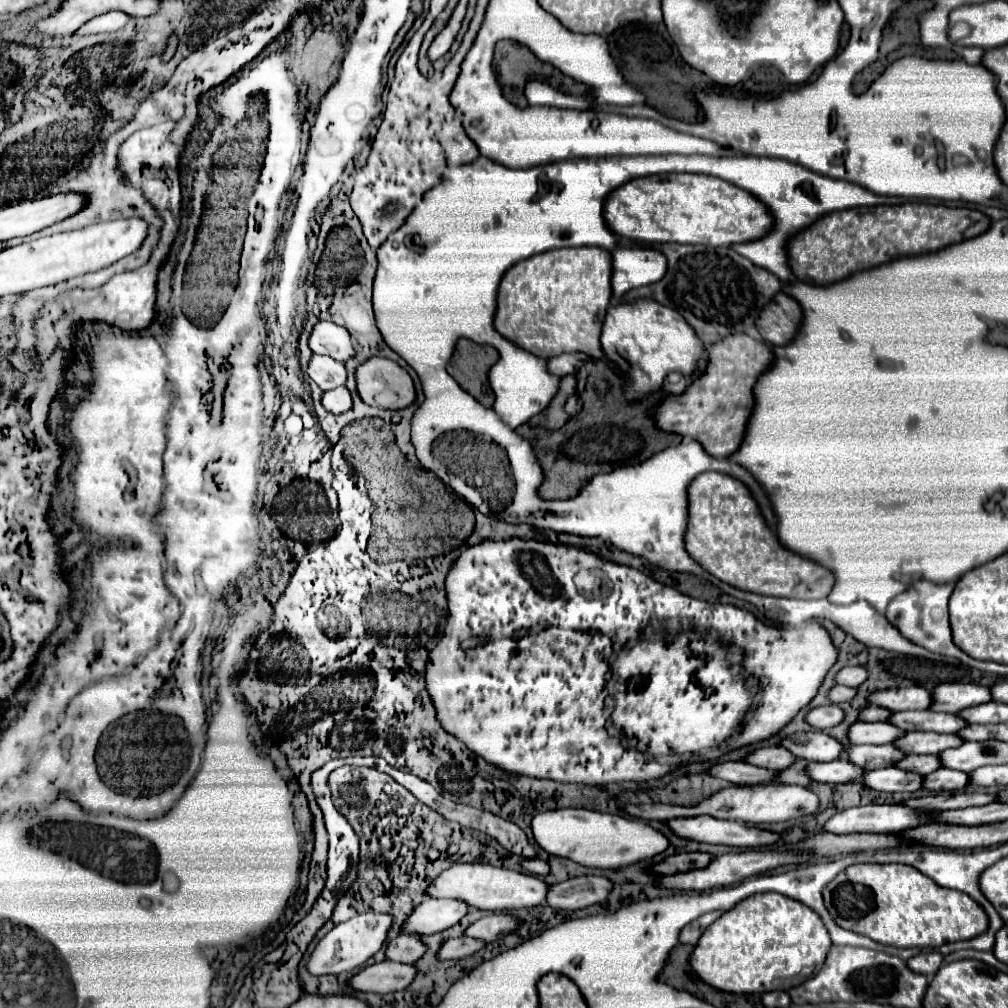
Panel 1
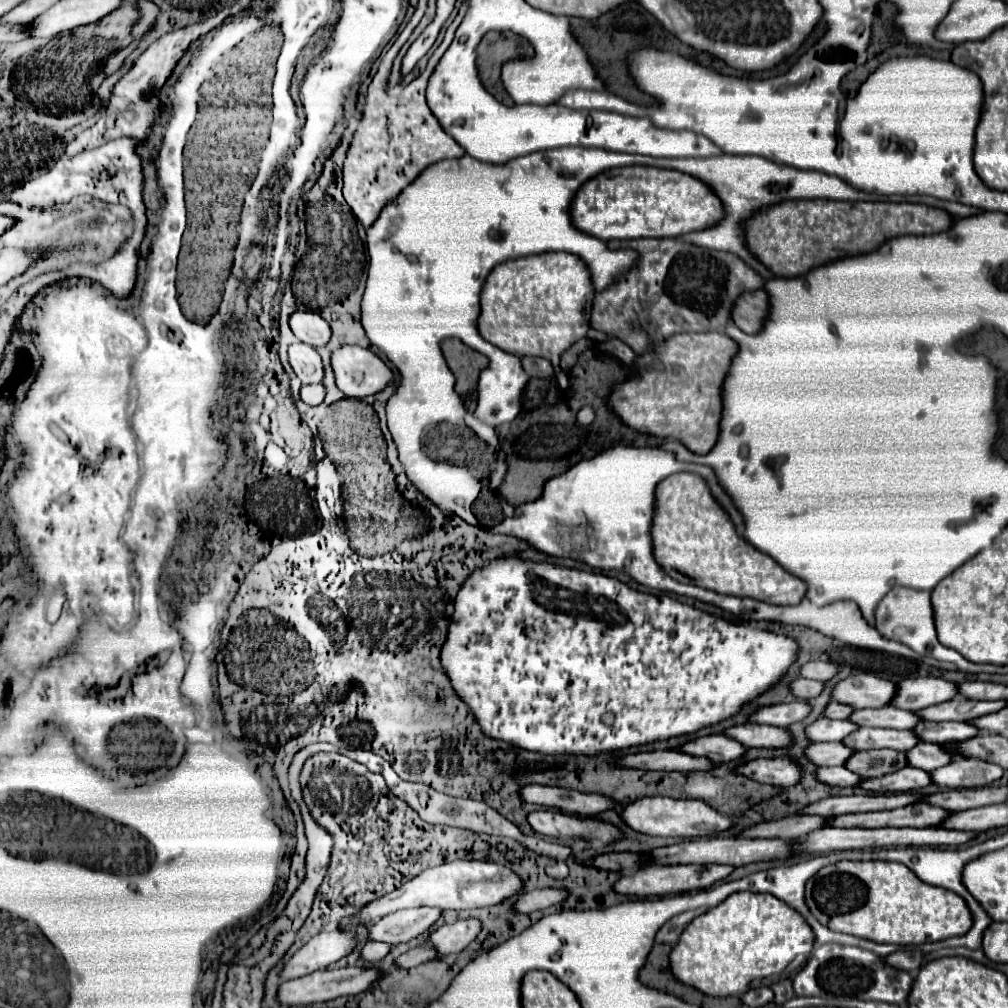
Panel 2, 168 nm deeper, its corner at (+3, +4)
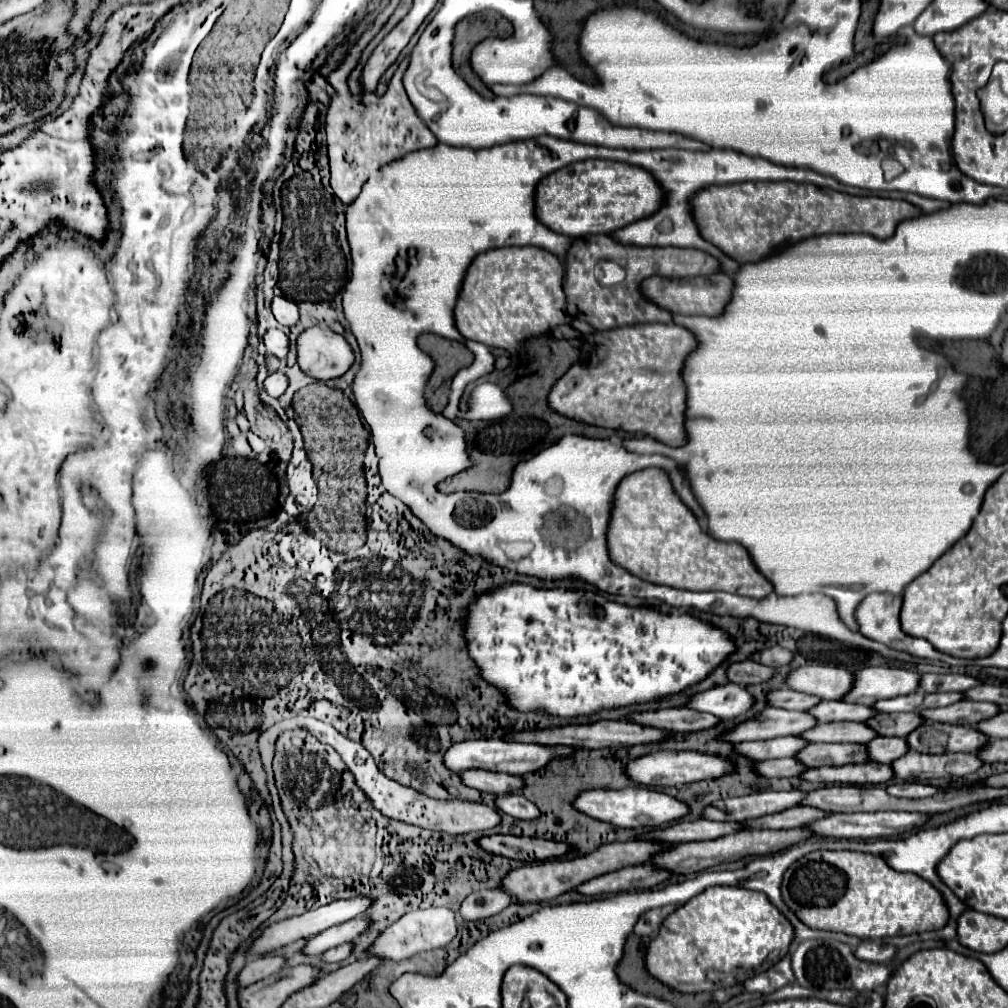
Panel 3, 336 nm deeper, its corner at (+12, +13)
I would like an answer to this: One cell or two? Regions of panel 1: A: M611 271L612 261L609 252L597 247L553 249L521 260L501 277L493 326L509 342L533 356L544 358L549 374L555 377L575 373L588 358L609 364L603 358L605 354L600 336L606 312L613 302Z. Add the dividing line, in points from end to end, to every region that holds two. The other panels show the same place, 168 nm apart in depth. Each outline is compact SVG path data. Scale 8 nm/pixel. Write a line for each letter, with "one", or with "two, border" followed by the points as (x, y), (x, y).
A: two, border (588, 357), (581, 352), (560, 353), (547, 361)

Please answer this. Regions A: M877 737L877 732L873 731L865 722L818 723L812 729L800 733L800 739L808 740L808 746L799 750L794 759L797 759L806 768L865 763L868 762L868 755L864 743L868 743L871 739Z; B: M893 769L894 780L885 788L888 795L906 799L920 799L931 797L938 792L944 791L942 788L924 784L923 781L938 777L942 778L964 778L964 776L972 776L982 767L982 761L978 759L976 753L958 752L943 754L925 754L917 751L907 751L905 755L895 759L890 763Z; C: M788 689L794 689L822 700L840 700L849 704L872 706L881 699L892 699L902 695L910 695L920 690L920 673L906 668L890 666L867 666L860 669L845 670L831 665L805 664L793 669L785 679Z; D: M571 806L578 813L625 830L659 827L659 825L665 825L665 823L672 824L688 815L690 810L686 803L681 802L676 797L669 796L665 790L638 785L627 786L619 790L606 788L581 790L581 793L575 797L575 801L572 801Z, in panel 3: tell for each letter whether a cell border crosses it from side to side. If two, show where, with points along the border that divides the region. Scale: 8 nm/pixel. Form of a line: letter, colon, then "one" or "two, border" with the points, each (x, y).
A: two, border (808, 744), (810, 742), (859, 742), (863, 744)
B: two, border (894, 780), (908, 781), (922, 782)
C: two, border (853, 671), (851, 688), (839, 699)
D: one

